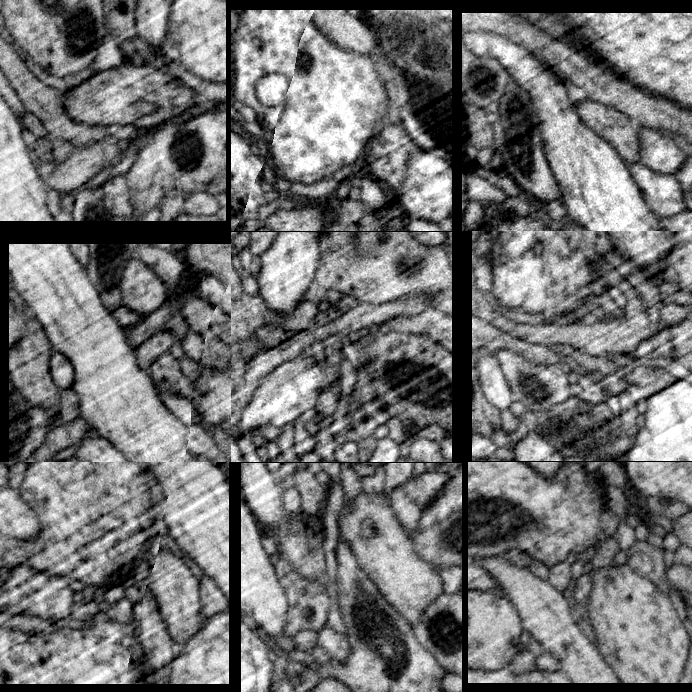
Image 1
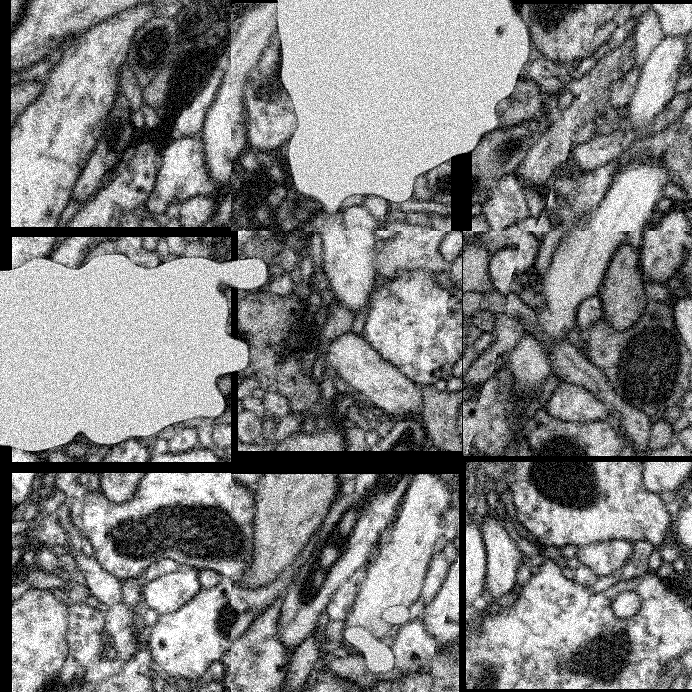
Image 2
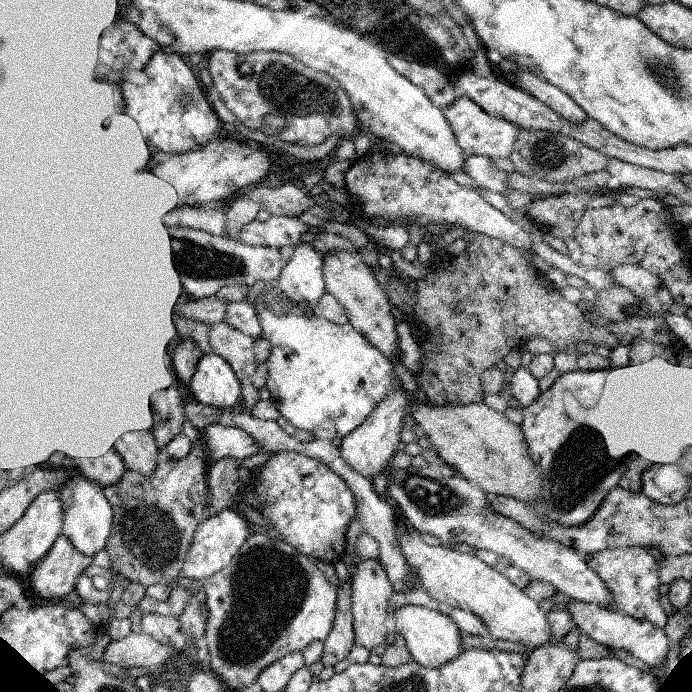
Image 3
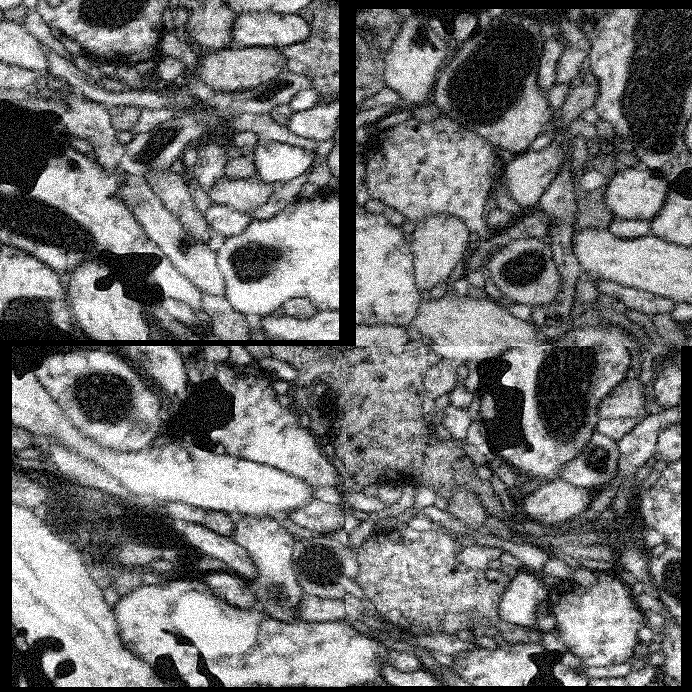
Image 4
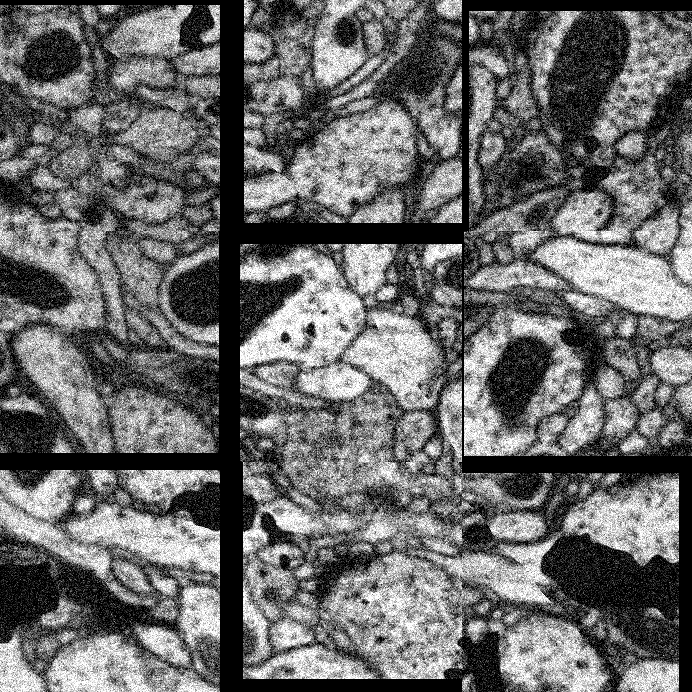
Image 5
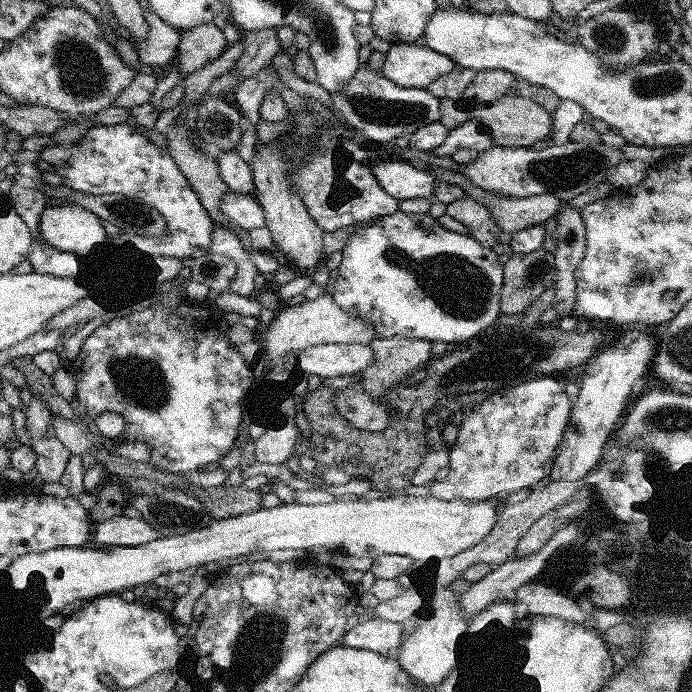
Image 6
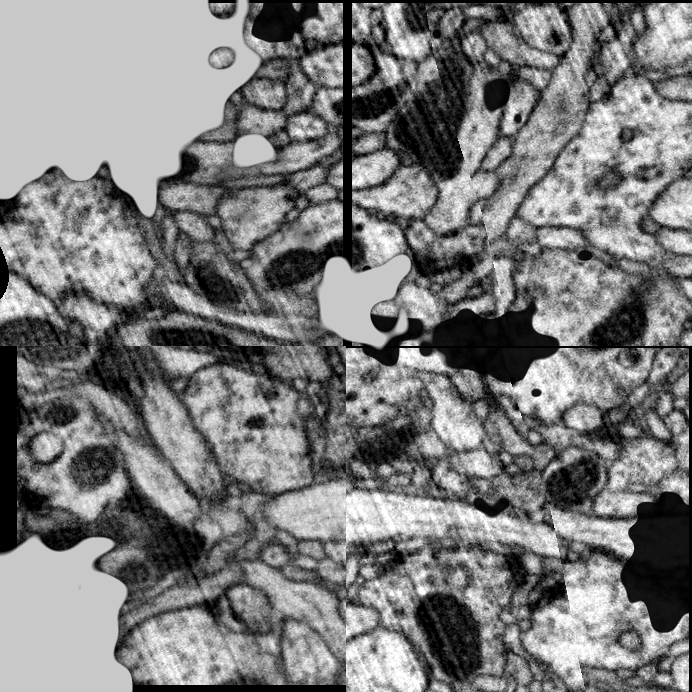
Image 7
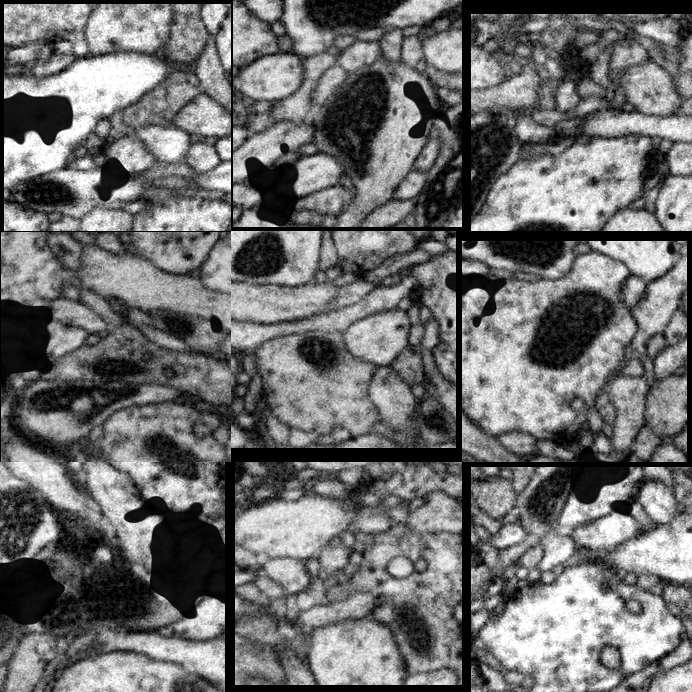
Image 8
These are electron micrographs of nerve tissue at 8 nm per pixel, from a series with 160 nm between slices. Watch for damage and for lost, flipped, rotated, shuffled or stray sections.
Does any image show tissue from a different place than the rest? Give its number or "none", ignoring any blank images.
none

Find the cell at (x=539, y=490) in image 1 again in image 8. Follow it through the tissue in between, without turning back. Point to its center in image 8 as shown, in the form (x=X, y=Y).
(x=511, y=351)

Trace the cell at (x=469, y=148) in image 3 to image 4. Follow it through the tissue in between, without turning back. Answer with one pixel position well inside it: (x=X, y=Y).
(x=272, y=547)

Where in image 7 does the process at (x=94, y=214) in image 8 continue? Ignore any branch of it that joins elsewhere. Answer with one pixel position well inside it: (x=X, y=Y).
(x=203, y=200)

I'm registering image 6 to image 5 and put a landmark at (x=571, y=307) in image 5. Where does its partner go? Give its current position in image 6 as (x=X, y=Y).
(x=97, y=330)

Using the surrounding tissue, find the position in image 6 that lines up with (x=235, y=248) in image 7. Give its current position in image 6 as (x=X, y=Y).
(x=502, y=255)

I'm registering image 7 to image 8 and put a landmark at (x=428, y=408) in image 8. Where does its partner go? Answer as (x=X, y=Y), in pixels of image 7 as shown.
(x=488, y=421)

